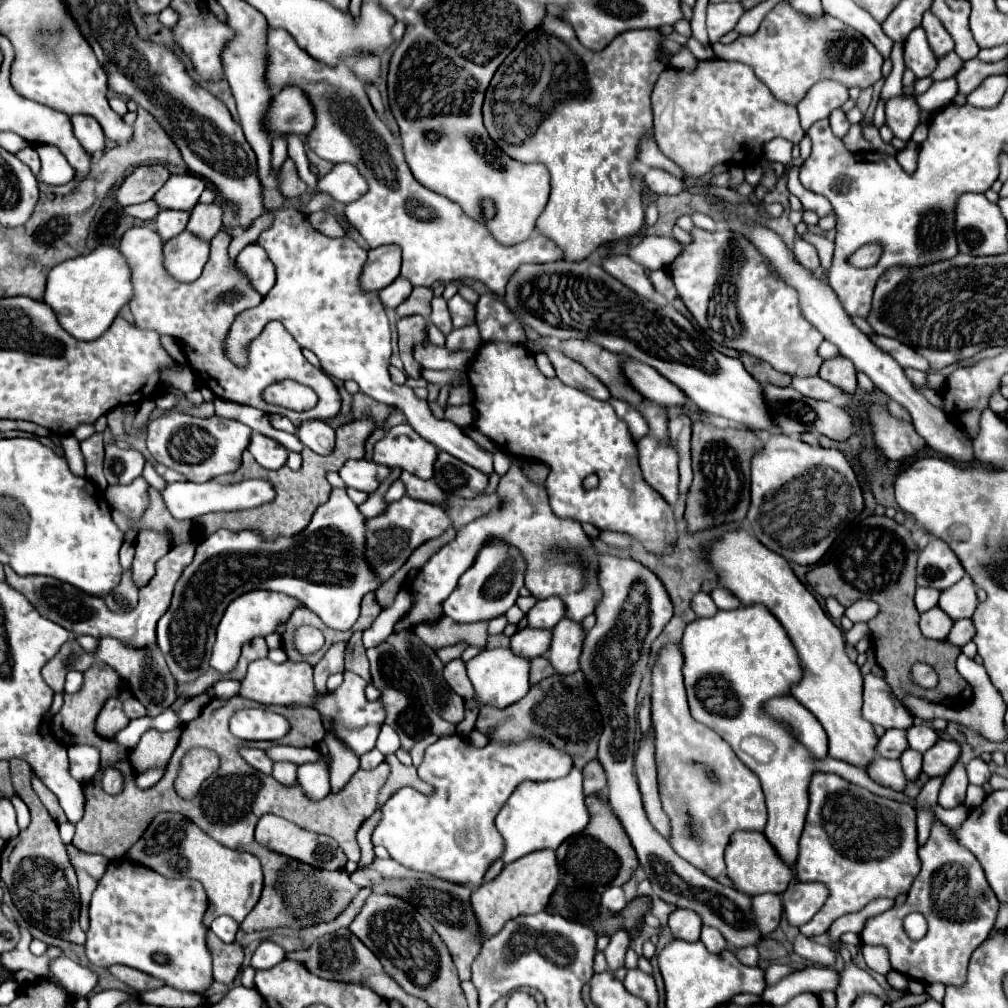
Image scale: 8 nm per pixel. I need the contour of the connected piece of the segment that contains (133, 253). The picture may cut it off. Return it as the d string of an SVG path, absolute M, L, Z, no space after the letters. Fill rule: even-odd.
M136 226L130 228L122 240L120 250L126 256L130 268L132 268L132 282L134 282L134 298L130 302L130 310L134 314L134 320L140 328L156 330L158 334L170 334L180 340L180 348L186 354L186 360L194 374L202 380L204 386L208 386L212 392L216 392L222 400L232 400L236 404L246 404L260 408L268 414L278 412L288 416L296 426L300 426L304 420L318 418L328 420L340 412L340 394L334 386L334 382L324 374L320 368L314 368L304 356L298 342L286 332L286 328L272 320L266 324L262 334L250 344L250 364L246 368L236 368L228 358L224 358L224 338L228 334L228 328L240 312L254 308L262 302L262 296L250 286L248 276L242 274L236 266L236 262L228 256L228 246L232 242L232 234L220 230L211 240L210 260L204 266L204 272L198 280L184 284L174 280L162 264L162 240L156 234L154 226ZM230 290L236 290L238 300L236 302L222 302L222 296ZM280 380L294 380L298 384L310 386L318 394L318 404L312 410L306 412L288 412L286 408L272 406L264 402L262 392Z

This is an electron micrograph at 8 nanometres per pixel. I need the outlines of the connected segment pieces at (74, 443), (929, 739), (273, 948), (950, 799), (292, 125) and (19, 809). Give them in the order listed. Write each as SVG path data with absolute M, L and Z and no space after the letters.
M66 434L60 438L62 440L62 448L64 448L64 456L68 460L68 466L74 474L78 476L85 476L85 463L84 457L80 450L80 442L72 436L72 434Z
M916 724L916 726L908 728L908 744L910 744L910 748L914 748L918 752L926 752L936 742L938 742L938 732L932 726Z
M264 940L260 944L260 948L256 950L256 954L254 954L254 968L256 970L272 968L272 966L276 966L282 960L284 960L284 950L278 944Z
M958 762L958 764L954 764L954 768L944 778L944 784L942 784L940 796L938 796L938 804L942 808L956 808L958 804L964 802L966 788L968 788L966 768L962 762Z
M286 86L272 98L266 114L266 126L272 134L308 134L314 128L314 110L308 96L298 86Z
M12 796L10 800L12 800L12 804L14 804L14 808L16 808L16 814L18 814L18 826L20 826L20 830L24 830L24 828L30 824L28 806L26 806L18 796Z

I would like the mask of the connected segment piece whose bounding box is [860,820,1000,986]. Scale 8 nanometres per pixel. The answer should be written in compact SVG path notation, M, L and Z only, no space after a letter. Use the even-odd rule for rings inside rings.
M934 822L930 838L918 850L922 860L922 870L916 876L904 906L892 908L870 918L860 932L864 944L882 944L890 952L890 964L904 976L918 980L922 984L954 984L962 986L966 982L968 962L972 952L990 936L996 914L998 898L988 886L984 870L970 850L956 842L952 828ZM910 912L920 912L928 920L928 934L922 940L910 940L902 928L902 920Z

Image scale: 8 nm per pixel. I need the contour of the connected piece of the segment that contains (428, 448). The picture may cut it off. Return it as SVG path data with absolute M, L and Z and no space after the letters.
M400 424L394 426L386 438L374 446L374 462L390 468L398 466L424 480L430 480L438 452L440 450L432 446L432 442L420 438L412 426Z

